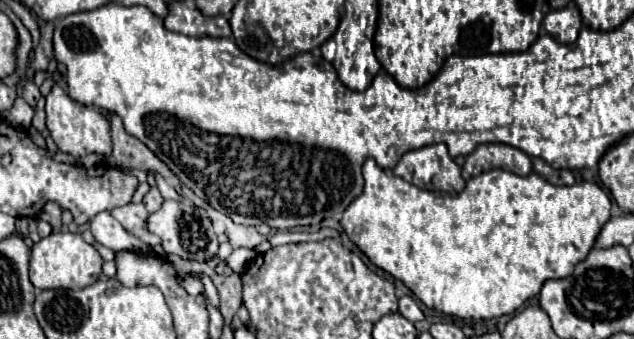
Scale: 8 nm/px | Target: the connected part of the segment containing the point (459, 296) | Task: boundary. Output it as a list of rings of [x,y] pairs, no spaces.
[[[368,158],[364,162],[362,172],[364,172],[364,190],[362,190],[362,194],[356,200],[352,200],[352,204],[344,210],[342,220],[340,220],[344,232],[368,256],[368,260],[374,266],[378,266],[386,274],[394,276],[396,280],[400,280],[428,308],[434,308],[434,310],[440,310],[444,314],[458,316],[458,318],[480,320],[480,318],[498,318],[498,316],[516,312],[530,296],[536,296],[540,292],[540,288],[542,288],[542,284],[546,280],[570,276],[572,268],[580,260],[584,260],[584,256],[594,246],[594,240],[596,240],[600,228],[610,220],[612,202],[610,202],[608,194],[598,184],[592,184],[592,182],[582,182],[582,184],[574,184],[574,186],[552,186],[542,176],[536,176],[536,172],[532,172],[528,176],[516,176],[516,174],[506,172],[506,170],[490,170],[490,172],[484,172],[484,174],[468,180],[466,188],[462,192],[448,194],[448,192],[438,192],[438,190],[420,190],[414,184],[410,184],[406,180],[400,180],[392,172],[378,168],[372,158]]]

